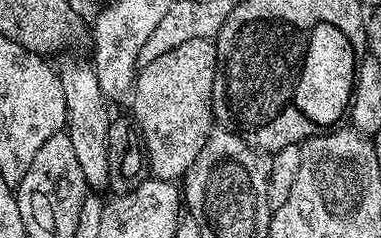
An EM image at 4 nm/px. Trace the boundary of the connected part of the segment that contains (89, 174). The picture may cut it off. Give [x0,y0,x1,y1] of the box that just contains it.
[56,58,112,191]

